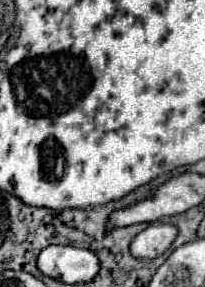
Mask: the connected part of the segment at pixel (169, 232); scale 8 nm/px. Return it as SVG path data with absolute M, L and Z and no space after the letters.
M155 222L155 224L149 224L133 238L129 250L137 260L157 258L171 246L175 236L177 236L177 228L173 224Z

